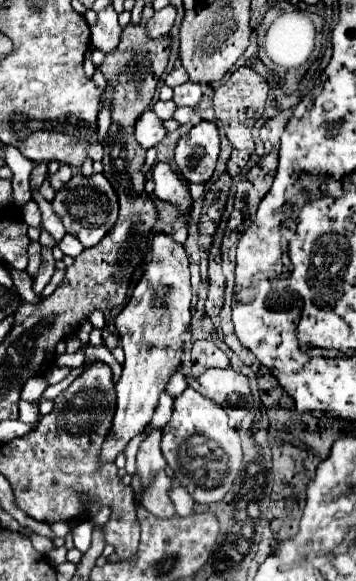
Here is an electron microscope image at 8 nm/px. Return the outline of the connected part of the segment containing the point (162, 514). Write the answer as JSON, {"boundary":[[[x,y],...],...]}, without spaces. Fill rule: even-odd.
{"boundary":[[[160,470],[152,482],[146,486],[146,494],[142,496],[142,506],[152,512],[158,518],[170,518],[174,516],[174,504],[168,496],[168,490],[172,488],[172,480],[166,476],[164,470]]]}

